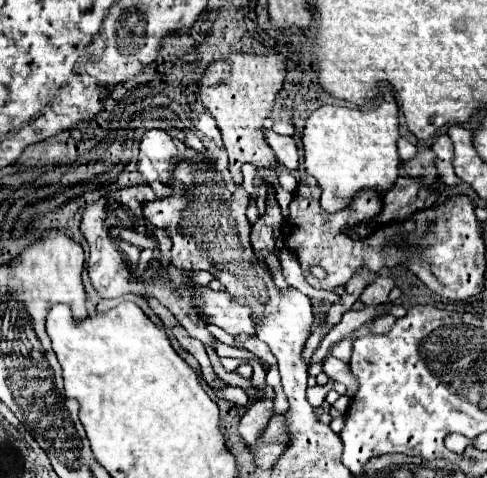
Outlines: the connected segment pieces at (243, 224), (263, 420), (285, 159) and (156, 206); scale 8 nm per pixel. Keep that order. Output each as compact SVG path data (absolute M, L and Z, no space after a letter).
M234 186L232 192L232 202L228 202L228 206L232 206L232 218L236 218L236 222L240 222L240 234L250 234L250 222L246 218L246 208L248 208L248 192L244 190L244 186Z
M266 386L264 388L264 394L266 394L264 400L252 402L246 408L246 412L244 412L244 416L242 416L240 424L238 424L238 432L240 432L240 436L244 438L246 444L256 444L256 438L258 438L260 430L266 428L266 424L268 424L268 420L272 416L274 390L270 386Z
M264 130L264 136L280 164L284 164L290 170L298 168L298 148L290 136L280 136L274 130Z
M172 194L172 198L144 202L142 212L154 226L166 230L168 236L174 236L176 226L180 226L180 214L184 214L184 206L188 206L188 202L184 202L178 194Z

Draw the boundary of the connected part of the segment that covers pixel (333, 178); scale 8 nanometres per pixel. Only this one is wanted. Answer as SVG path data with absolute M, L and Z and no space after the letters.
M380 86L380 98L372 108L324 106L314 110L306 118L302 144L304 166L322 188L322 208L338 212L364 188L386 192L398 178L398 136L398 108L390 86Z

